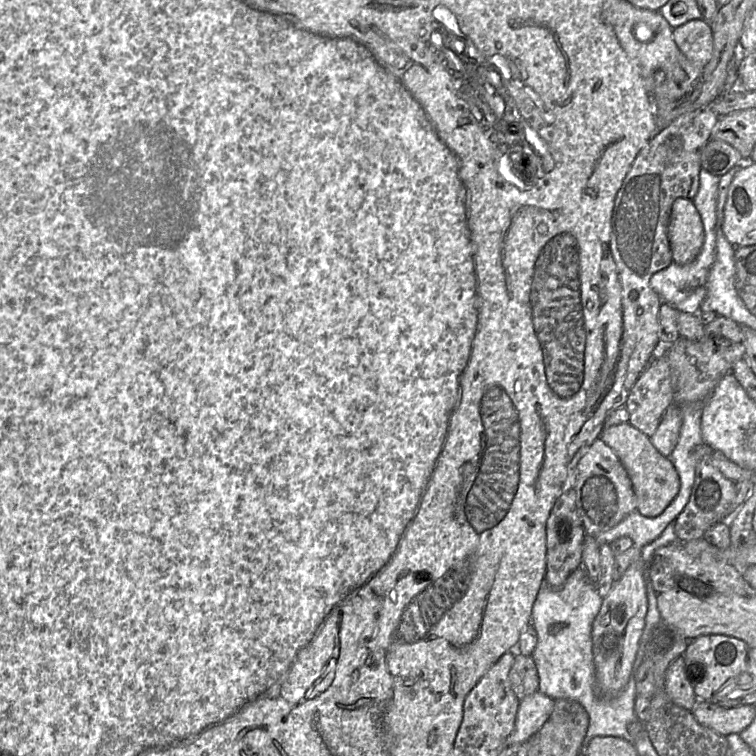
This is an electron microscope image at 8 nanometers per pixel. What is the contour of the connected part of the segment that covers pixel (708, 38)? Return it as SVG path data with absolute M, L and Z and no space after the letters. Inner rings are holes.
M703 18L690 20L674 28L673 38L680 51L691 62L704 68L711 60L713 32L710 23Z

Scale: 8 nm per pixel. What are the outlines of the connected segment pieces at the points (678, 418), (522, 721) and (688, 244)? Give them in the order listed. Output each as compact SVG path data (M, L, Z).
M673 403L664 413L656 432L650 437L650 441L662 455L670 458L678 442L682 423L681 406Z
M537 691L520 700L515 726L506 746L527 742L549 719L555 700Z
M678 198L673 202L668 236L673 262L686 265L699 255L705 234L700 213L693 200Z

